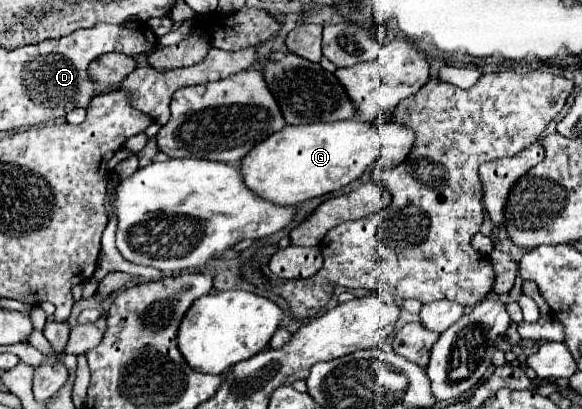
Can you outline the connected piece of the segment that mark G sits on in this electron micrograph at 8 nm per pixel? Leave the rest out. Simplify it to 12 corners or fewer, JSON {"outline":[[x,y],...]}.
{"outline":[[398,122],[286,125],[242,158],[244,182],[300,204],[412,152]]}

